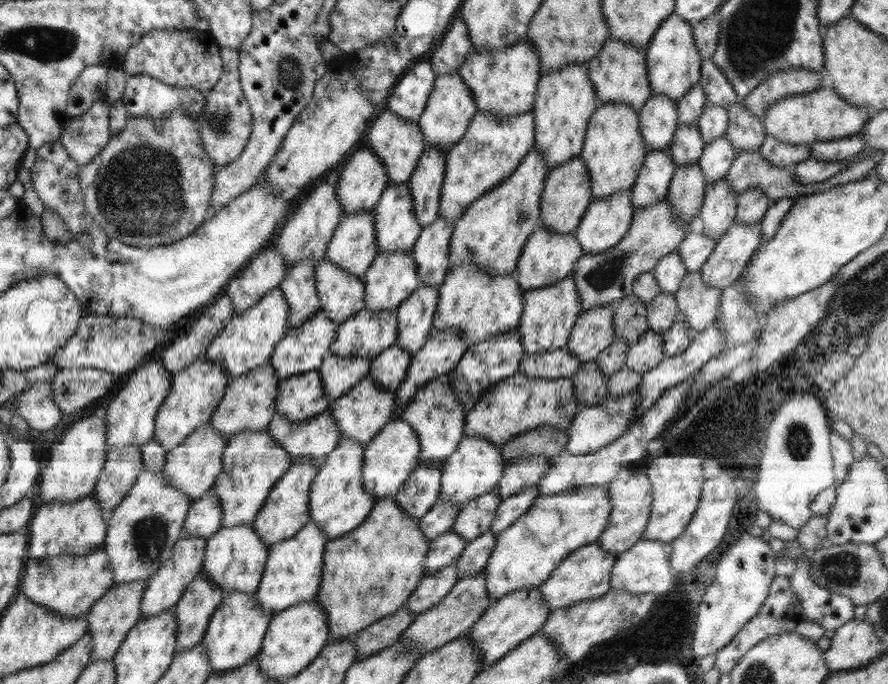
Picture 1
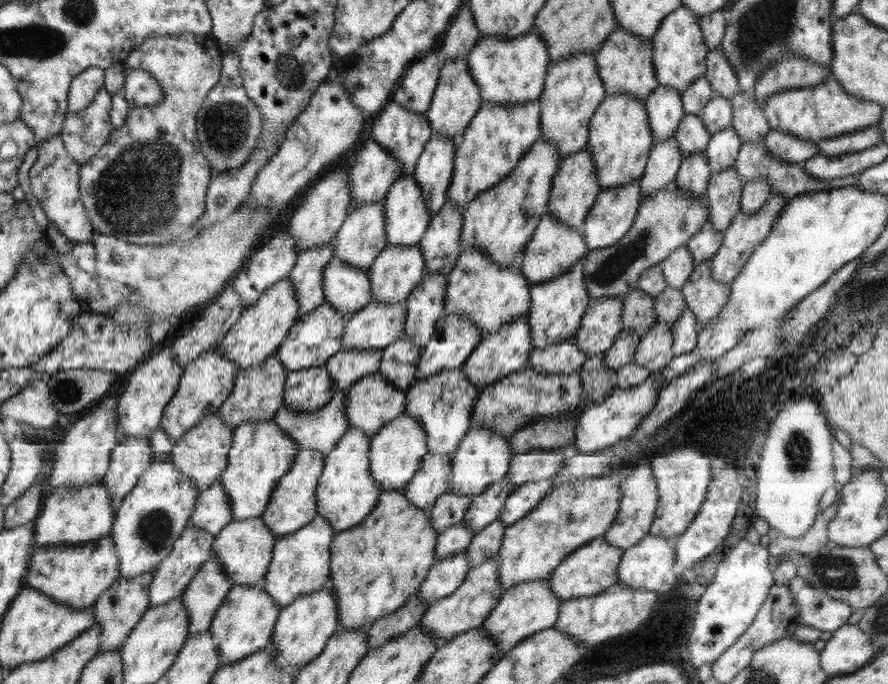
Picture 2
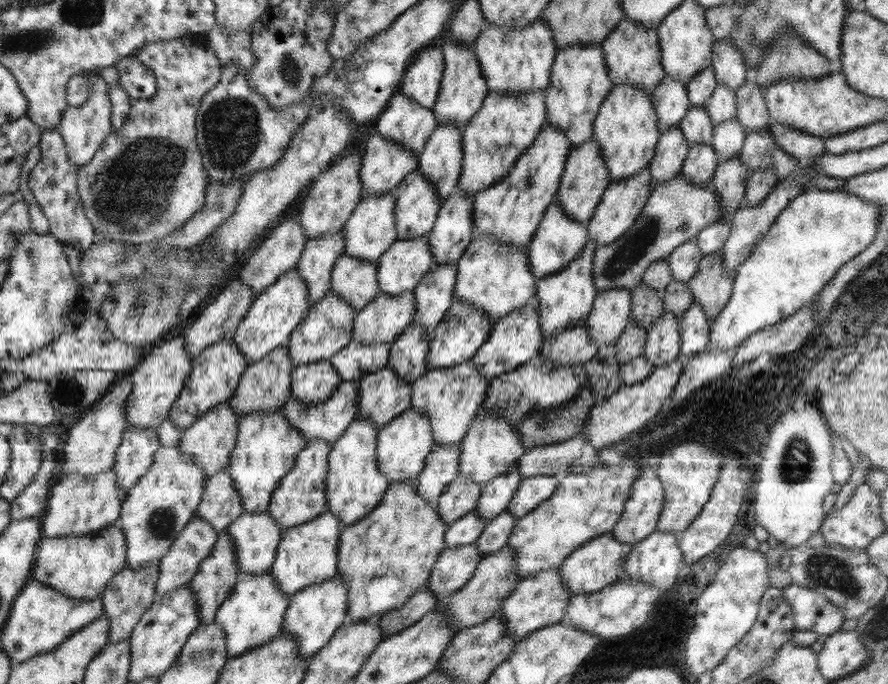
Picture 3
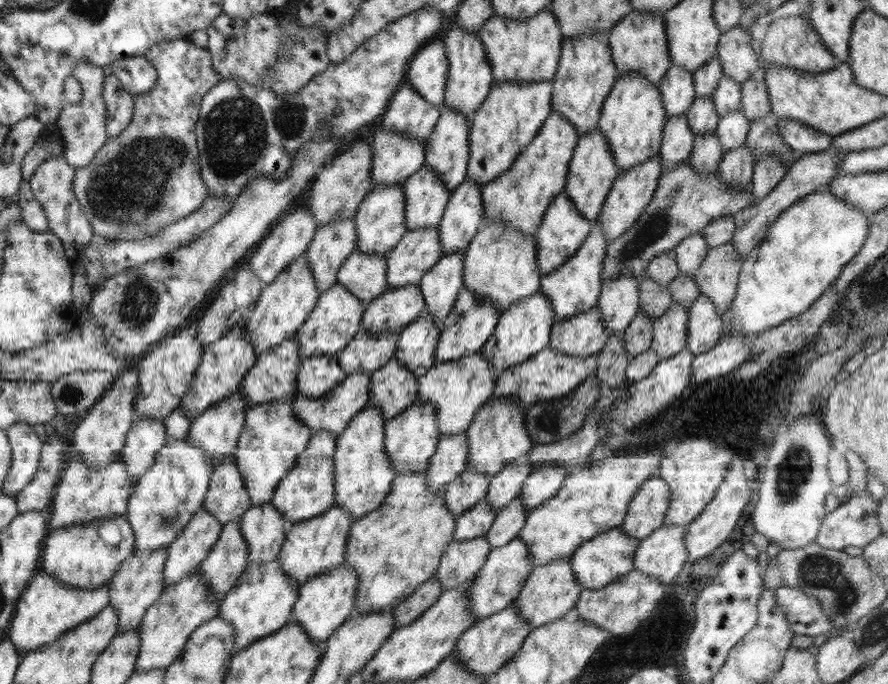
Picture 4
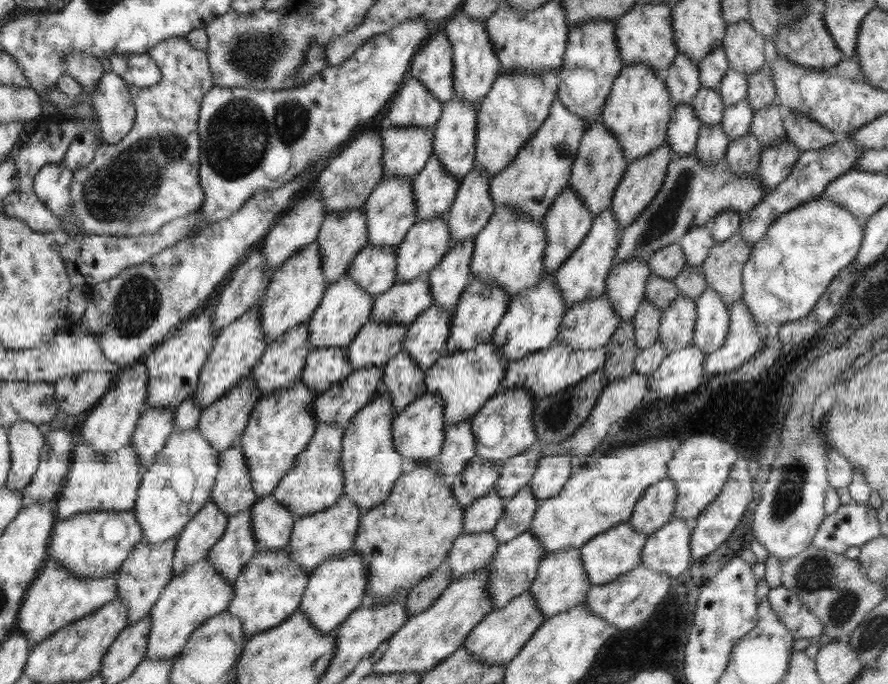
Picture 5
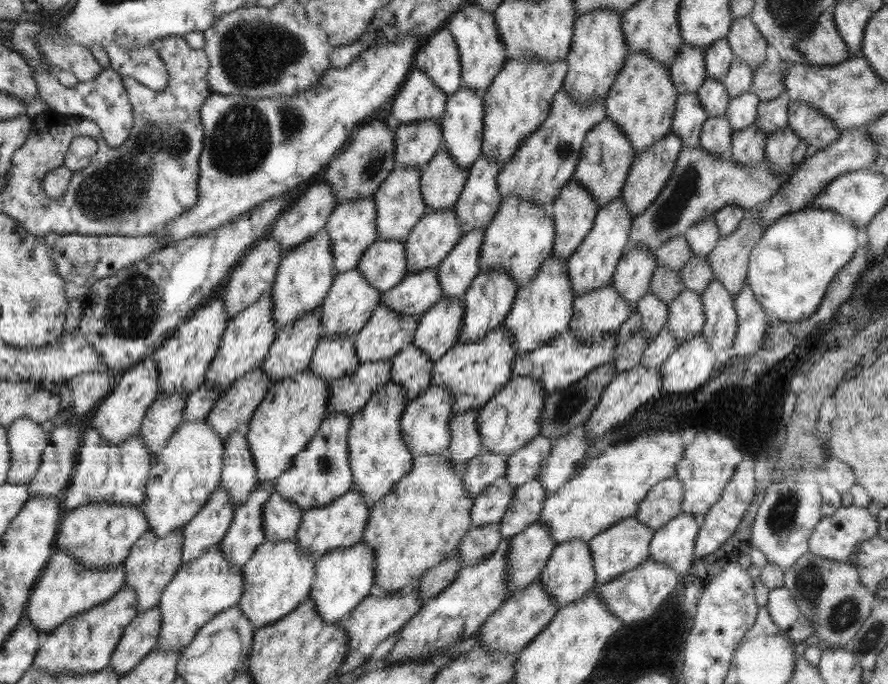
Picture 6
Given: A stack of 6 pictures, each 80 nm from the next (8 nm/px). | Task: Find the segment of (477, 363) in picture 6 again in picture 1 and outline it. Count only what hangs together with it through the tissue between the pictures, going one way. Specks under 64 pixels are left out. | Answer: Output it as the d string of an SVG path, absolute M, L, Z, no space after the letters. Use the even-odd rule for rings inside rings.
M441 375L432 379L428 385L420 388L404 408L400 419L416 432L420 441L419 460L421 464L441 466L464 438L464 422L466 422L467 407L456 397L452 389L450 375Z

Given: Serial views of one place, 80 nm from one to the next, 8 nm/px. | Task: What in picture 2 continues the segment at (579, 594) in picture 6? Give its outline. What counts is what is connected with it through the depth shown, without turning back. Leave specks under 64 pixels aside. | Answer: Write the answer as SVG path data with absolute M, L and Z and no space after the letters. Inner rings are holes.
M549 578L521 582L504 590L500 600L495 604L481 626L488 631L488 635L493 639L493 644L495 642L499 646L499 650L505 653L536 632L553 627L556 624L561 604L561 600L550 588Z

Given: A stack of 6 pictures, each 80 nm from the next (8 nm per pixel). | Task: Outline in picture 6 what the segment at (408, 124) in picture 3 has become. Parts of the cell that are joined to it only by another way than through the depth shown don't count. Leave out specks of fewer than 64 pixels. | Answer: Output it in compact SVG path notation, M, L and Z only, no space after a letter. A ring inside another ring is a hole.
M413 67L395 94L392 121L401 124L415 123L425 118L440 119L447 98L447 94L423 70Z

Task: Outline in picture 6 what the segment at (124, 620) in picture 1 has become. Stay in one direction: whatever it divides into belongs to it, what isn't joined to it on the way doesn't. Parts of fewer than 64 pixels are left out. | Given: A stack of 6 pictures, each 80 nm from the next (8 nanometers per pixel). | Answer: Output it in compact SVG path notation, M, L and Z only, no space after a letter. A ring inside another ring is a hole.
M183 528L171 530L160 538L148 529L133 545L130 554L125 558L125 586L135 590L137 612L144 612L157 606L160 602L164 587L172 580L176 571L181 567L182 545L184 542Z

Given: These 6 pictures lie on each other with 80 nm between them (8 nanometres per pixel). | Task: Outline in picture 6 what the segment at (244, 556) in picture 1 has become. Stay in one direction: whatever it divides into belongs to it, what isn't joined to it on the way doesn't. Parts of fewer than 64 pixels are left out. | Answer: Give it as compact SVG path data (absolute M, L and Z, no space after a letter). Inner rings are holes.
M274 493L263 506L265 540L280 542L293 540L299 529L302 510L294 501L288 501Z

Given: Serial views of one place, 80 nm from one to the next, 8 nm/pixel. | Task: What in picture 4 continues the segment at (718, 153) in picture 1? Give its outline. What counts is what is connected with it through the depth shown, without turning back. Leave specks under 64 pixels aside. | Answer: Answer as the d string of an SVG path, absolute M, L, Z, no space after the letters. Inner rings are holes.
M741 108L721 117L715 133L719 136L724 155L745 144L749 126L750 121L744 116Z

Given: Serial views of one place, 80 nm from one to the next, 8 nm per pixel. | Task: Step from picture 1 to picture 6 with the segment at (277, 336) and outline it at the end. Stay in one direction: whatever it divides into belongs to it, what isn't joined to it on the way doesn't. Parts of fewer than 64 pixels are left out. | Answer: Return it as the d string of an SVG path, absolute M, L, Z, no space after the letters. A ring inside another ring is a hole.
M323 228L306 242L295 246L280 261L270 292L273 302L273 317L278 330L298 320L302 315L320 308L336 274L331 248L330 237L326 229Z

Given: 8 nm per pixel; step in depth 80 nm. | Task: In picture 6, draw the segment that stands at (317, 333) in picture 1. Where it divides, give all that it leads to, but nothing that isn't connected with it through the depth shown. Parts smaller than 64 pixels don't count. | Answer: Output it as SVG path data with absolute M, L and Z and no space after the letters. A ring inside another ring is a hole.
M357 269L336 273L332 286L328 289L326 298L323 298L320 306L321 311L321 329L319 332L319 340L323 336L338 336L339 334L347 334L348 336L356 336L362 330L362 327L368 322L374 310L379 305L381 291L372 288L363 274Z

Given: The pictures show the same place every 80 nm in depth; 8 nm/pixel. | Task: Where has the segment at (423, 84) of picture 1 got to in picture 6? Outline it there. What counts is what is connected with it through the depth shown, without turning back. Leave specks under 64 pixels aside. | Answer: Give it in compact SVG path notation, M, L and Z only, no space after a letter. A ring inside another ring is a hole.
M447 27L420 43L413 64L413 67L423 70L448 97L461 87L458 45Z

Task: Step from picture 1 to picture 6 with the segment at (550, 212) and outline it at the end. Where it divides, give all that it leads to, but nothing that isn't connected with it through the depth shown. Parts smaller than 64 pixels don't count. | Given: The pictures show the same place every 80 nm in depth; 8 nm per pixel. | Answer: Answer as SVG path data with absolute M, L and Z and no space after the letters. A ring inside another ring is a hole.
M609 118L595 124L584 137L581 156L573 174L573 180L582 185L600 207L621 196L626 177L636 153L623 130Z

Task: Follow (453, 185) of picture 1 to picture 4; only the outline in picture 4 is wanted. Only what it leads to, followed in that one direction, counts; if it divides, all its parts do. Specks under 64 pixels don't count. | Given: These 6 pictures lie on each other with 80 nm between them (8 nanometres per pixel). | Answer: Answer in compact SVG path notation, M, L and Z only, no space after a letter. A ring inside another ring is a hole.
M496 82L491 92L470 117L469 145L466 178L486 184L504 174L518 155L538 134L543 122L553 113L551 96L553 82Z

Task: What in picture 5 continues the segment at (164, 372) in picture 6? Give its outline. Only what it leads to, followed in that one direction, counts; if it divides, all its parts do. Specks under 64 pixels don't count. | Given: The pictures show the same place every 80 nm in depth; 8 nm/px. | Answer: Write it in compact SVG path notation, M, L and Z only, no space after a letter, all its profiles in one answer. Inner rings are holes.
M206 310L182 323L152 354L144 358L143 362L148 369L148 408L174 409L198 388L200 372L208 360L216 338L212 317L213 310Z

